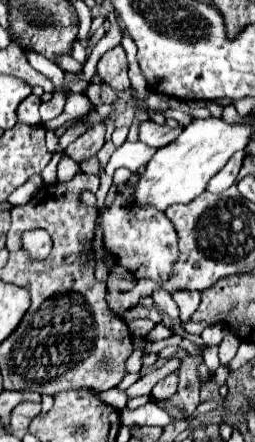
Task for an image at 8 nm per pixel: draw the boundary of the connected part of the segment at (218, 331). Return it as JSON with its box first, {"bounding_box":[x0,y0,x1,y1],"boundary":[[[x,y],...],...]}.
{"bounding_box":[201,325,225,345],"boundary":[[[211,325],[211,327],[207,327],[203,333],[201,333],[201,337],[203,337],[203,341],[205,341],[205,345],[219,345],[221,343],[221,339],[225,337],[225,327],[223,325]]]}

